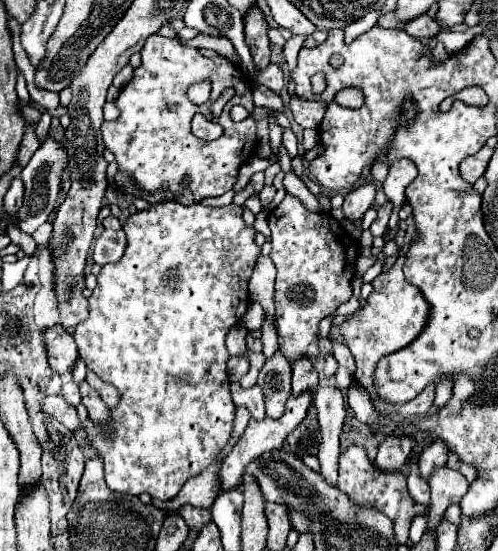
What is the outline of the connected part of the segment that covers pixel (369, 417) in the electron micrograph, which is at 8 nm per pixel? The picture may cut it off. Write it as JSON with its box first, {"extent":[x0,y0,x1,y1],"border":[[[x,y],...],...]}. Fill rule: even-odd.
{"extent":[348,384,382,424],"border":[[[352,384],[348,388],[348,406],[352,408],[354,416],[364,424],[374,424],[382,418],[378,414],[378,410],[372,406],[372,400],[370,400],[368,392],[358,384]]]}

